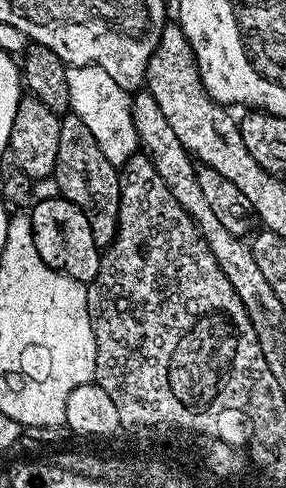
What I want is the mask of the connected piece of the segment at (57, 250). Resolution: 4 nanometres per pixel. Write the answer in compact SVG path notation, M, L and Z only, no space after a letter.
M60 196L45 198L39 202L32 207L31 217L35 248L43 264L80 282L92 282L101 267L102 251L95 244L95 240L91 240L91 224L87 224L87 216L83 216L83 212L75 208L75 204Z

